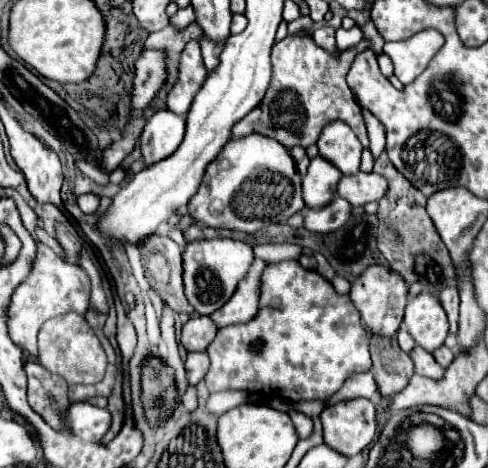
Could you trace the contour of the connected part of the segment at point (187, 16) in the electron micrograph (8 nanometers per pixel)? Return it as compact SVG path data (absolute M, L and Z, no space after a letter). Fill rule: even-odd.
M189 4L187 8L179 8L171 18L169 18L169 24L173 26L173 28L177 28L177 30L183 30L183 28L187 28L189 24L193 24L195 22L195 10L193 10L193 6Z

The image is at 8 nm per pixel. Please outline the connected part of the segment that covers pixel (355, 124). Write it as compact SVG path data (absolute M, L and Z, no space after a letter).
M287 36L285 40L277 42L271 52L273 62L273 78L267 88L263 102L249 112L243 120L233 126L231 138L243 138L249 134L265 134L275 138L287 148L301 146L307 148L317 142L321 130L333 122L343 120L347 122L353 132L357 134L363 148L369 146L365 120L361 114L361 106L353 100L351 90L347 88L345 76L353 64L353 58L371 46L369 40L361 40L355 48L339 52L339 56L329 54L327 50L319 48L311 36Z

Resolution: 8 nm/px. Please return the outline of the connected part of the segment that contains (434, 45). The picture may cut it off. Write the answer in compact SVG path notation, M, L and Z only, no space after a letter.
M425 30L403 42L385 42L383 52L393 60L395 76L403 84L409 84L427 68L441 44L443 36L439 32Z

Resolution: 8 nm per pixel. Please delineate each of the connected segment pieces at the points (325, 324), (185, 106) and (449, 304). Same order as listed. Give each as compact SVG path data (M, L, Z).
M283 260L265 268L265 274L261 276L261 302L257 316L251 322L221 328L217 338L209 344L207 354L211 358L205 376L209 392L253 390L263 396L277 396L285 402L323 402L331 398L351 374L371 370L369 336L351 298L347 294L337 296L331 282L313 270L305 270L297 260Z
M189 42L181 54L179 80L167 96L167 108L175 114L187 114L195 94L205 82L205 66L201 58L199 42Z
M445 288L439 292L439 300L449 316L449 326L451 326L451 332L457 334L457 314L459 314L459 294L457 294L457 288Z

